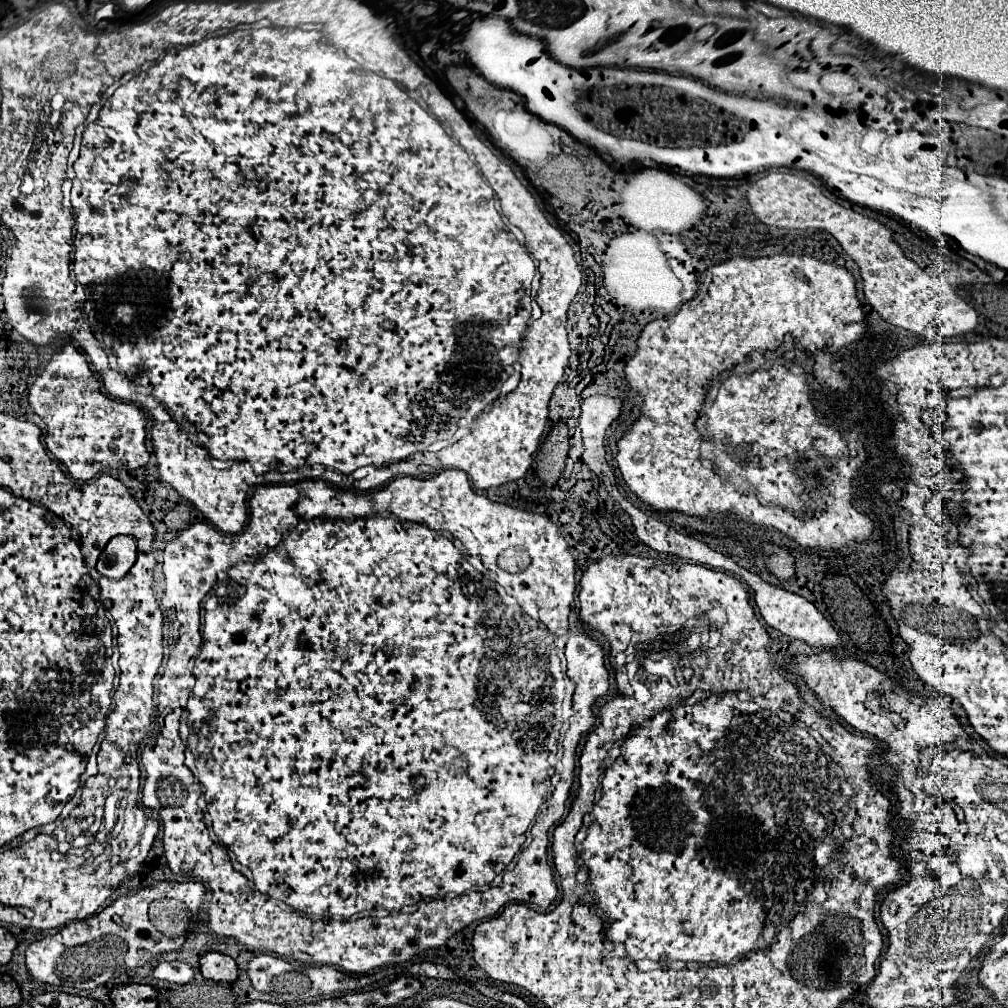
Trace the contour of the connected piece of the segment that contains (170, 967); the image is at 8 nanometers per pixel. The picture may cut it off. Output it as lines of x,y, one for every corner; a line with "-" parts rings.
161,962
153,974
159,980
167,980
173,984
189,984
195,976
195,970
185,962

